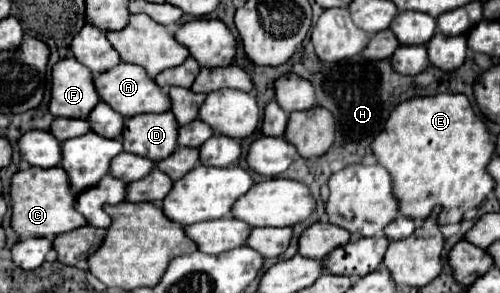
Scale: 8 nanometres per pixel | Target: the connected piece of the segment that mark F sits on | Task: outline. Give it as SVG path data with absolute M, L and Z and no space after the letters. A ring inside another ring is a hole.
M67 57L63 61L59 61L53 67L53 87L51 87L51 103L49 103L49 111L53 117L73 117L73 119L85 119L89 115L89 111L93 111L93 107L101 101L97 87L93 85L93 75L89 69L85 69L85 65L81 65L75 57Z

